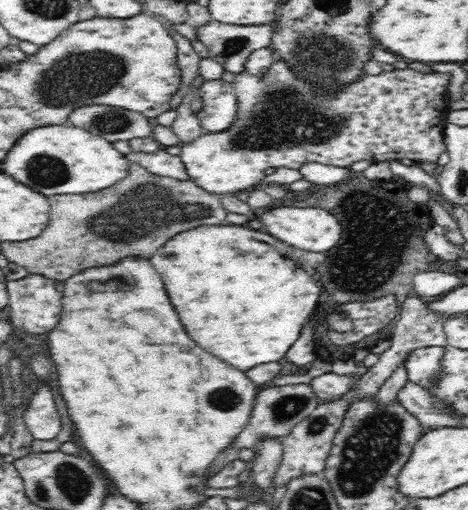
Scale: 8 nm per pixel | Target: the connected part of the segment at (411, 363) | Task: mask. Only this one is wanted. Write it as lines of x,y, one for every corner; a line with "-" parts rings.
437,346
416,349
410,353
402,364
407,381
425,387
425,383
429,383
429,379
435,375
441,355
443,347

